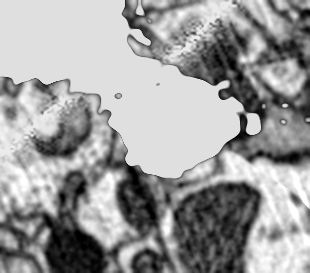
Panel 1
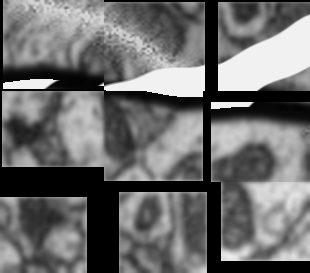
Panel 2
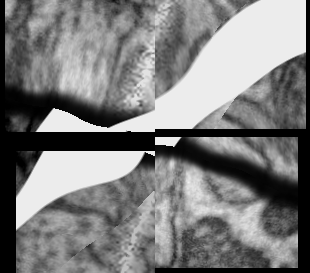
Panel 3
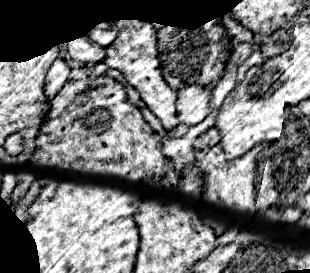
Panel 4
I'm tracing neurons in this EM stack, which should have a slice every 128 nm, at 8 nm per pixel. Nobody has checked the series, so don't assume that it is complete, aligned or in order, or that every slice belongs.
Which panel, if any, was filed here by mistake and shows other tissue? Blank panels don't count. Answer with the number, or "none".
4

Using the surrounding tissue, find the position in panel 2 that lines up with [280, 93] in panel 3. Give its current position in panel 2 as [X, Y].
[271, 13]

